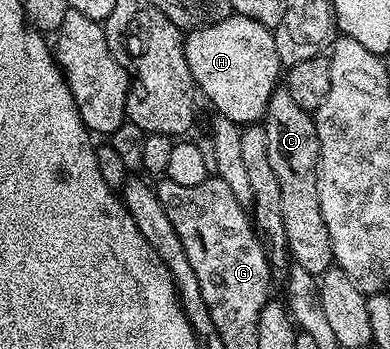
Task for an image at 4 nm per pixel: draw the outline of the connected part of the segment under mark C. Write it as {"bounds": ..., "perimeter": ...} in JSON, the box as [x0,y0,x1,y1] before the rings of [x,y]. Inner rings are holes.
{"bounds":[263,86,335,278],"perimeter":[[[278,86],[269,99],[263,127],[267,134],[267,158],[271,158],[275,178],[279,178],[279,194],[283,197],[283,230],[292,263],[303,266],[307,274],[320,278],[328,268],[334,267],[335,261],[331,234],[327,234],[327,222],[323,222],[323,210],[319,210],[317,167],[321,155],[319,154],[317,121],[310,113],[303,110],[303,106],[295,103],[295,98],[291,98],[291,94],[284,86]]]}

